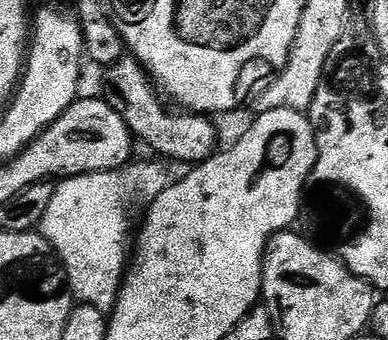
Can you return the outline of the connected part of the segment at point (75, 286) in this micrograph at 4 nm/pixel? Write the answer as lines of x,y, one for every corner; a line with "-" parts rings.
153,161
157,162
141,162
138,166
122,166
120,170
104,170
63,178
54,185
51,205
47,207
47,216
43,216
39,230
52,246
54,254
60,258
61,265
65,267
69,292
80,305
94,306
109,312
117,303
117,293
121,291
121,283
127,273
125,237
129,234
129,209
137,197
148,199
154,192
165,190
171,184
168,170
170,167
164,161

